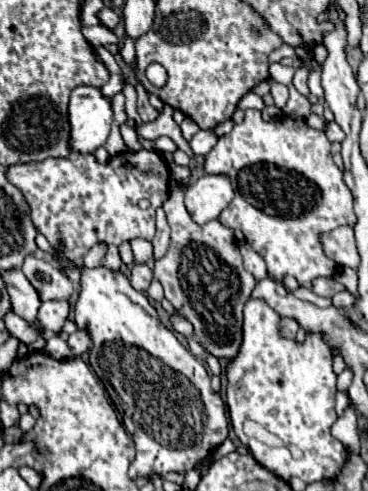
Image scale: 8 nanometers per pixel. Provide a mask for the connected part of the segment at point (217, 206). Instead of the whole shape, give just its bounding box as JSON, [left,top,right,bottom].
[185,174,231,224]

